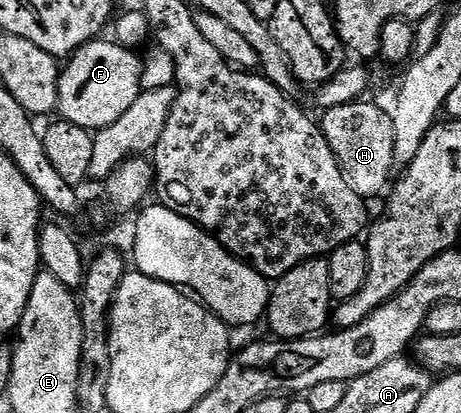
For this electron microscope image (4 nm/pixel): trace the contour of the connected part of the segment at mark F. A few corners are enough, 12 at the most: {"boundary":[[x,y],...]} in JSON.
{"boundary":[[82,45],[58,75],[61,120],[97,131],[143,93],[141,56]]}

